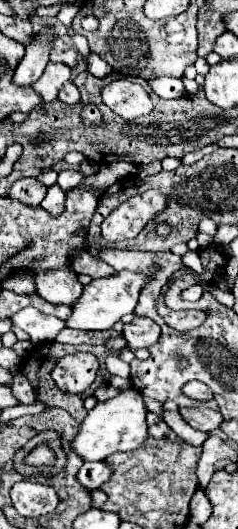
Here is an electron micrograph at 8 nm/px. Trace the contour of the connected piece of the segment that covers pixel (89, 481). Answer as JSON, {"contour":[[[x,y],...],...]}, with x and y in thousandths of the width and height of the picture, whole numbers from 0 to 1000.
{"contour":[[[361,871],[328,890],[328,909],[370,924],[412,924],[479,898],[479,887],[445,871]]]}

